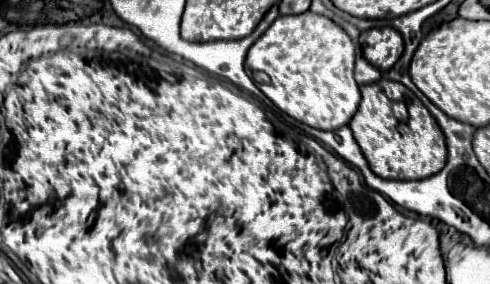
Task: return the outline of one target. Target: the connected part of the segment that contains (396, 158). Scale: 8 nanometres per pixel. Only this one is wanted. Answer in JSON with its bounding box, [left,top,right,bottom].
[348,79,446,179]

